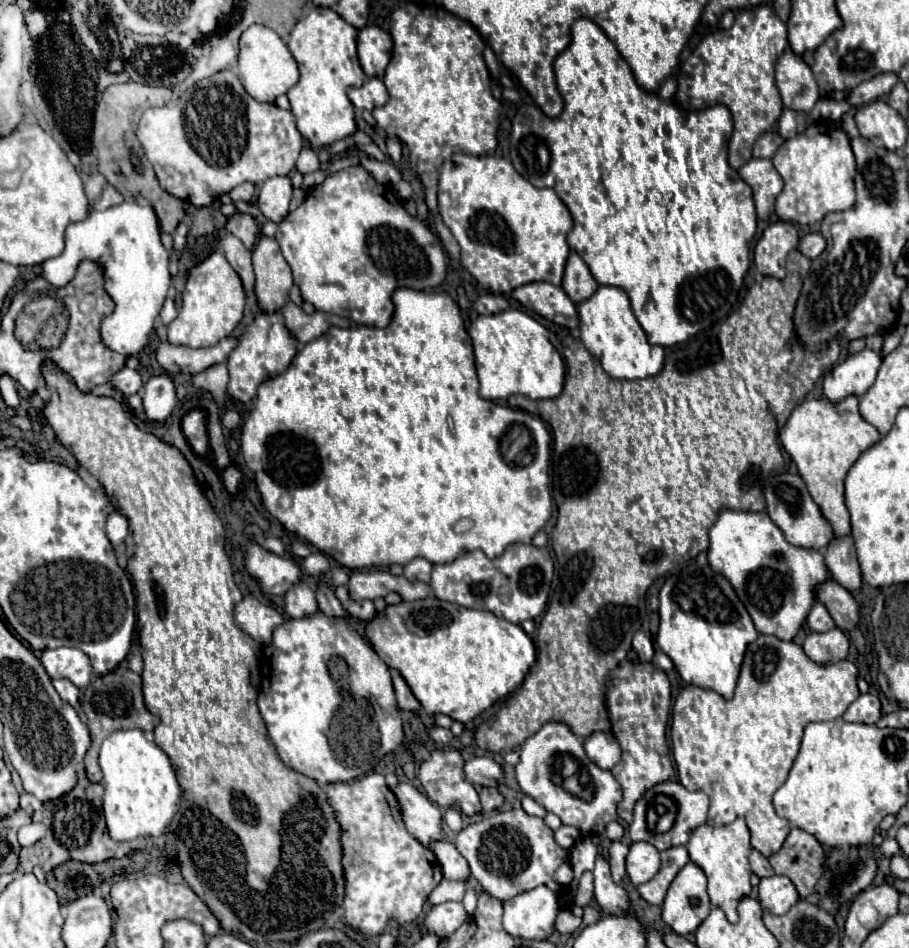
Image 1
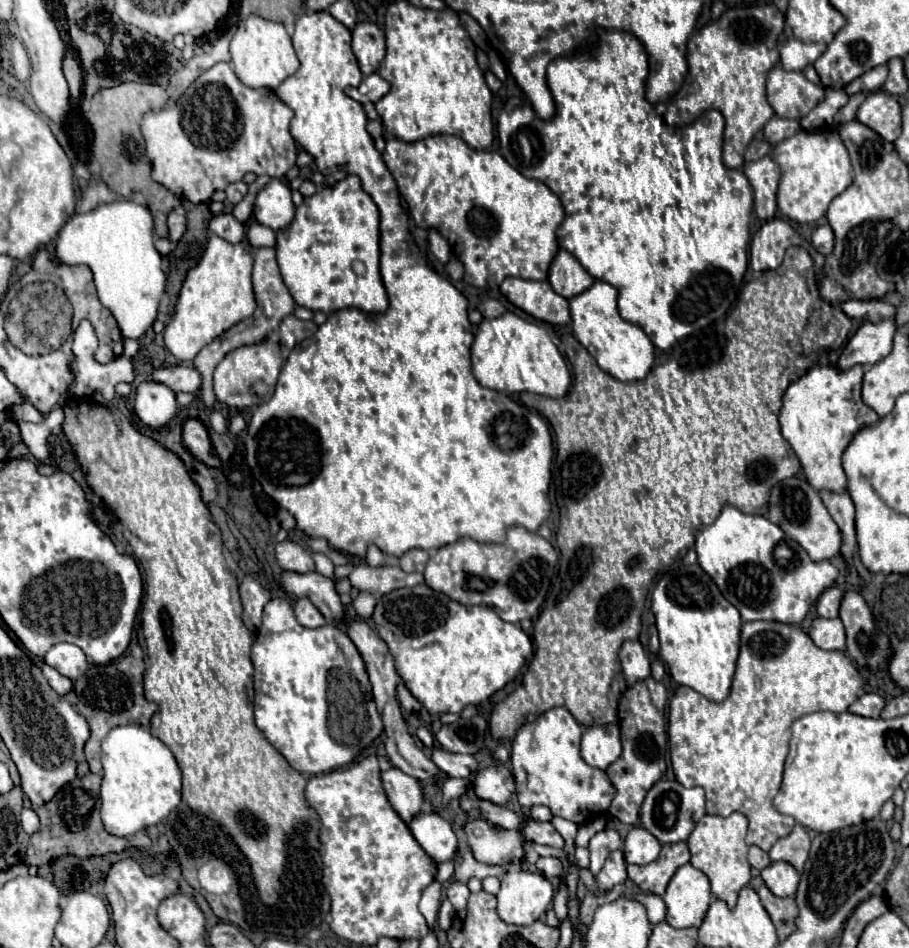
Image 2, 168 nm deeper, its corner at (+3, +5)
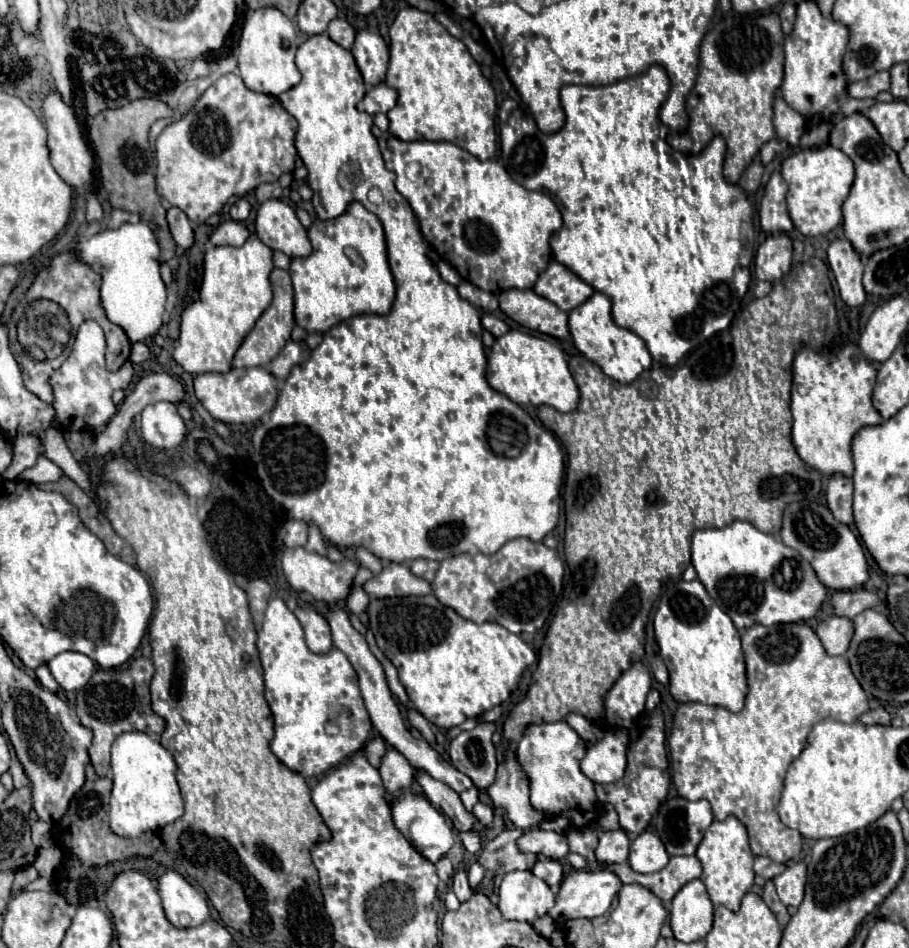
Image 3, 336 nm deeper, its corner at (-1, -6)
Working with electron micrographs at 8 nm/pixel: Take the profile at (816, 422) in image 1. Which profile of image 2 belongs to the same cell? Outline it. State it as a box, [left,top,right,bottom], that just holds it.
[778,365,878,491]

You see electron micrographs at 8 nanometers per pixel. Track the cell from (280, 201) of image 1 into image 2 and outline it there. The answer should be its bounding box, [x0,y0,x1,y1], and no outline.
[254,179,294,229]

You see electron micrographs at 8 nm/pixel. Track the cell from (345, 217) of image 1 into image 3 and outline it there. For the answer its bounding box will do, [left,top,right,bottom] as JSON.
[290,202,396,334]

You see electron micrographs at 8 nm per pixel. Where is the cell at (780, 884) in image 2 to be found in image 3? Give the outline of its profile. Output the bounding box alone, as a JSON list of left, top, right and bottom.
[774,862,806,906]

